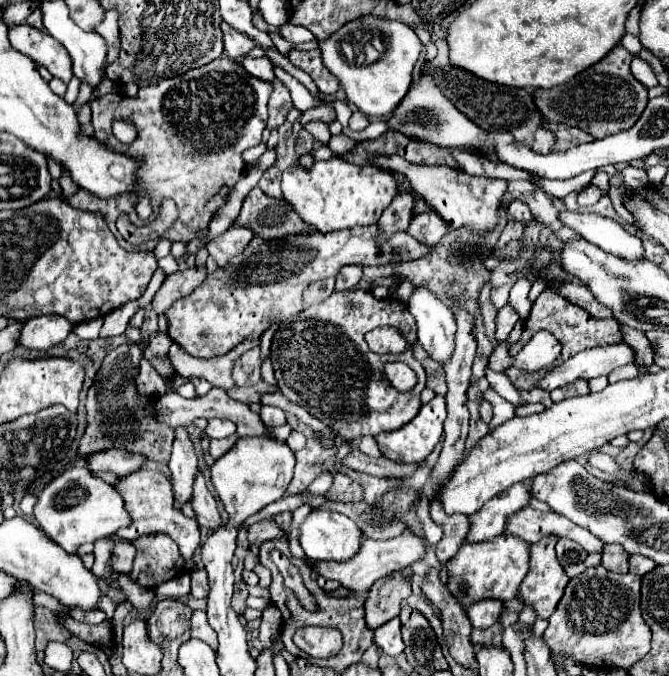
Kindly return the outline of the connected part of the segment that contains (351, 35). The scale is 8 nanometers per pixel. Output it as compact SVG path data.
M367 14L361 16L361 20L343 24L327 40L321 40L319 50L325 68L337 76L347 100L363 114L379 118L389 116L407 94L413 68L423 52L423 44L407 24L397 20L381 20L373 14Z

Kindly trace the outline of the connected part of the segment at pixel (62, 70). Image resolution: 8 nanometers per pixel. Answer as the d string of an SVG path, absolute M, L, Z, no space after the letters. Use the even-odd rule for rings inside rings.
M21 24L13 26L9 42L13 48L17 48L17 52L29 56L37 66L45 66L55 78L63 80L65 84L73 78L71 56L69 52L65 52L65 48L61 48L61 44L57 44L57 40L53 40L53 36L35 30L29 24Z

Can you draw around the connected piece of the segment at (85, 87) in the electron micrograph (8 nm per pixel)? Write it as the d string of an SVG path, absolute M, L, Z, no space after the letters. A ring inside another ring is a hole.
M83 82L83 84L81 84L81 92L79 92L79 100L73 104L75 114L79 114L81 108L83 108L85 104L89 104L91 100L93 100L93 98L91 98L91 86L89 86L87 82Z

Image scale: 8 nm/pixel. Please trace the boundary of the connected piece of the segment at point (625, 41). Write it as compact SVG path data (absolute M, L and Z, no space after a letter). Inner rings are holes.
M627 32L627 34L621 38L621 46L625 46L631 54L639 54L639 50L643 48L643 46L641 46L641 42L639 42L639 38L637 38L637 36L633 36L631 32Z

